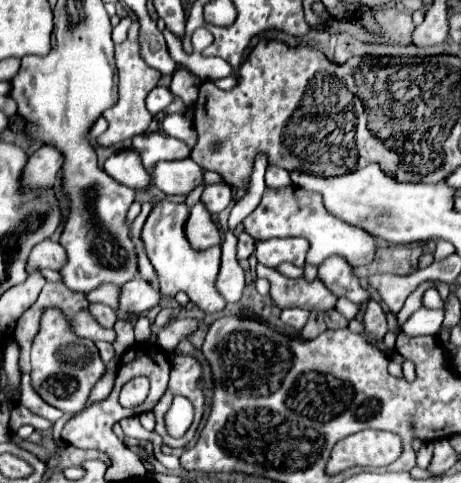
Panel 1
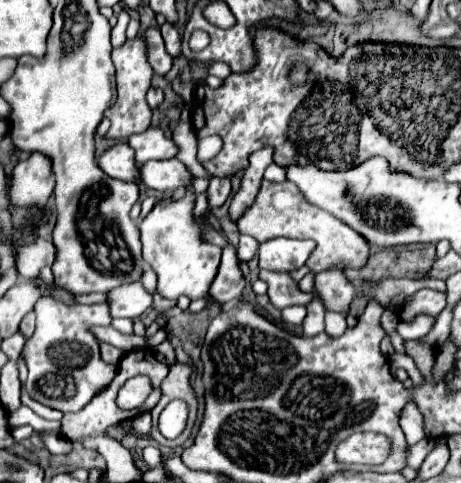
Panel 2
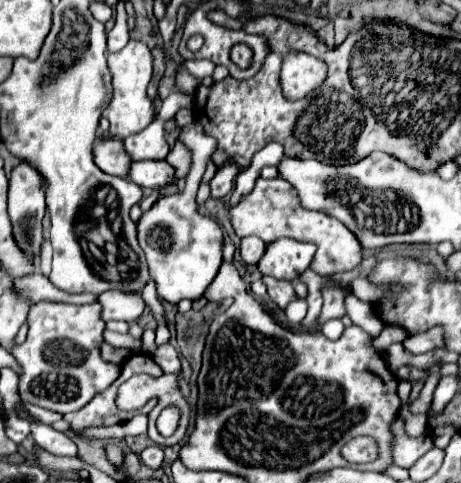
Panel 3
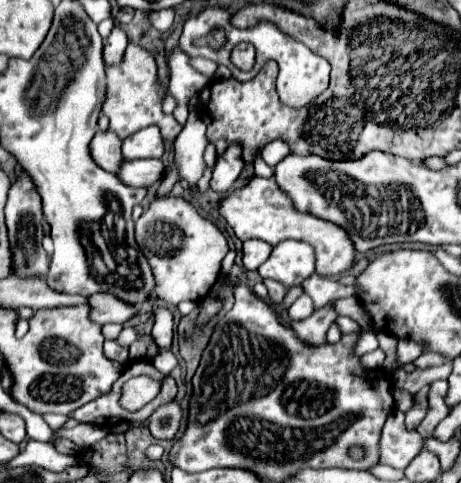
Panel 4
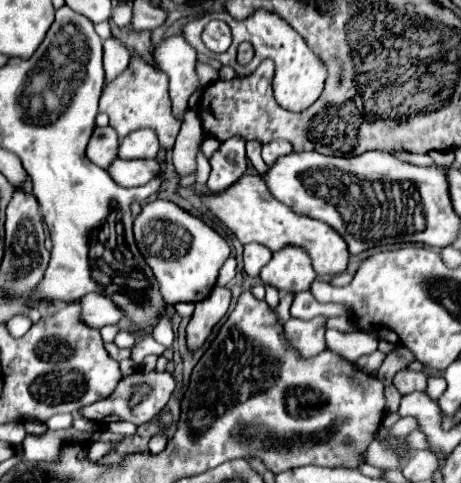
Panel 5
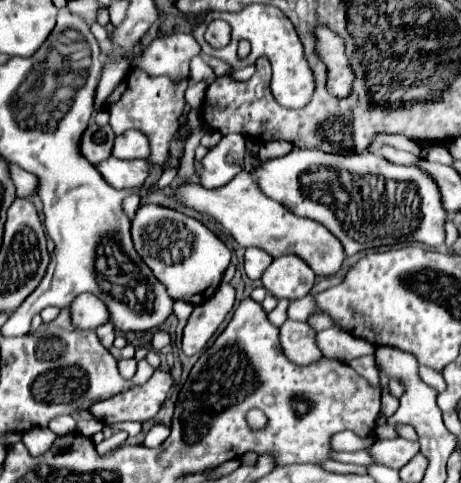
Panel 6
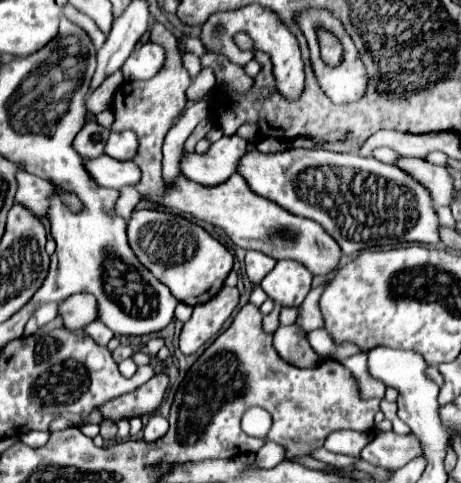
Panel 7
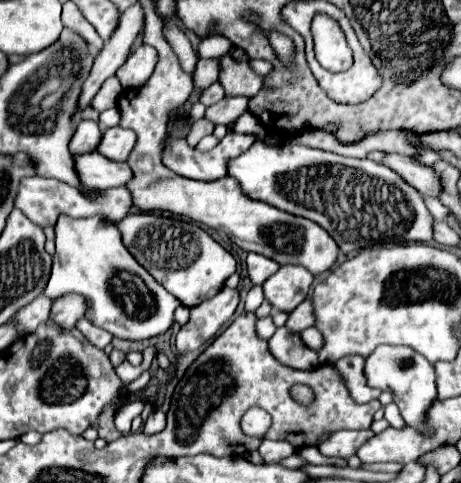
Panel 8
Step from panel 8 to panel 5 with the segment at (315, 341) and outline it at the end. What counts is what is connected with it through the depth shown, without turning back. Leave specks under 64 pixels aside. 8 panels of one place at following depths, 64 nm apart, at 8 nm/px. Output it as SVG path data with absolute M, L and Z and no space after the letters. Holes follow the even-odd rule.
M328 328L326 346L332 348L334 352L338 352L340 356L344 356L346 360L354 362L360 356L374 352L378 348L378 338L374 334L368 334L368 332L362 332L362 330L344 334L340 330Z

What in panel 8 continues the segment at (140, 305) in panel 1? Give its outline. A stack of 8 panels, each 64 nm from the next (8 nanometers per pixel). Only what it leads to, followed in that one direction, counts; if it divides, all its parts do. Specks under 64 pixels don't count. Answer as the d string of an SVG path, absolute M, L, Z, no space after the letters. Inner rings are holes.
M68 294L68 296L62 296L60 300L54 302L52 306L52 320L60 326L60 328L74 328L76 322L80 318L86 316L86 310L88 310L88 304L86 304L86 298L80 296L80 294Z

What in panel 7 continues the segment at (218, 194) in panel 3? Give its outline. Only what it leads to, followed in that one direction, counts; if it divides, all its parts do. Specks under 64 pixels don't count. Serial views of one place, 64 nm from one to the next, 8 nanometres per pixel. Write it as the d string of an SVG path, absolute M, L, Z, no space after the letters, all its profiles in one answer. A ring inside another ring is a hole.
M238 134L222 136L206 154L184 154L180 160L180 172L198 184L218 186L238 170L238 162L246 150L248 142Z

